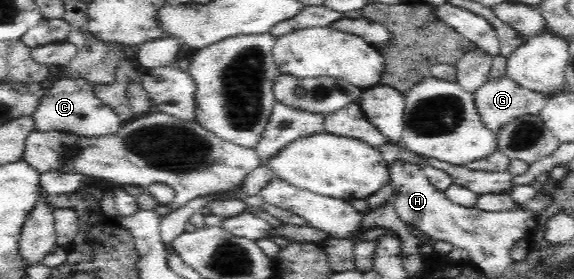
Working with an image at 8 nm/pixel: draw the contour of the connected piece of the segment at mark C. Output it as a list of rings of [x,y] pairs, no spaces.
[[[58,80],[52,83],[50,92],[40,101],[32,114],[34,131],[77,135],[78,138],[103,138],[118,135],[124,124],[114,111],[94,94],[93,85],[87,80]]]

